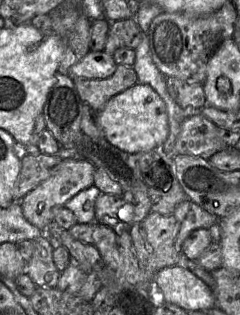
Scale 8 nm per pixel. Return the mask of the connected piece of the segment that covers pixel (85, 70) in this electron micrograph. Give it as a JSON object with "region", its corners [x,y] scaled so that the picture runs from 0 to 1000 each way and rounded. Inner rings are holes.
{"region":[[[371,162],[329,197],[292,216],[292,241],[354,251],[442,251],[488,216],[467,175],[438,162]]]}

